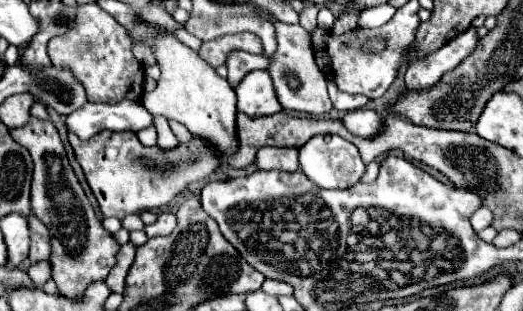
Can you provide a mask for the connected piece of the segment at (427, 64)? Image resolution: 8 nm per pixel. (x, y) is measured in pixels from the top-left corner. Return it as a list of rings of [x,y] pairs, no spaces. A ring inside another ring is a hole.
[[[476,27],[466,29],[464,33],[460,33],[458,37],[454,37],[448,45],[444,45],[442,49],[438,49],[436,53],[432,53],[430,57],[418,61],[418,63],[410,63],[404,75],[404,83],[406,89],[414,91],[414,93],[422,93],[426,89],[432,89],[444,73],[456,69],[468,55],[474,53],[474,49],[480,43],[480,35],[476,31]]]

